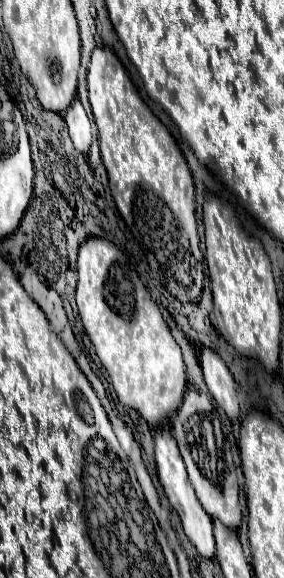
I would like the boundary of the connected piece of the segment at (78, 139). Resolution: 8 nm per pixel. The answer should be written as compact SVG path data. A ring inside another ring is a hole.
M75 99L71 103L71 107L67 109L65 123L67 123L67 129L69 129L69 135L71 135L75 149L81 153L87 153L91 139L93 139L93 131L91 131L91 121L89 121L79 99Z

